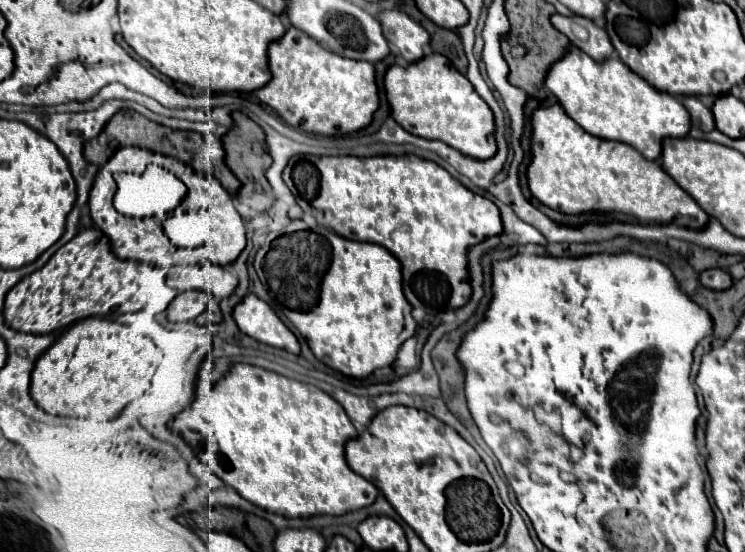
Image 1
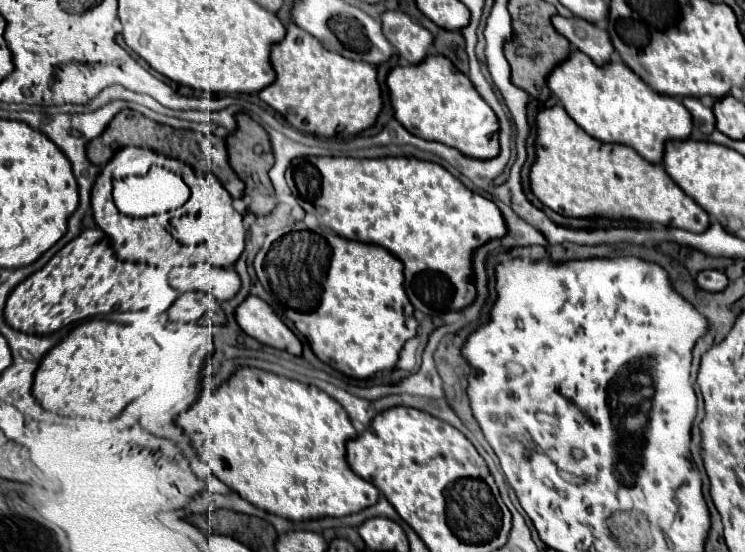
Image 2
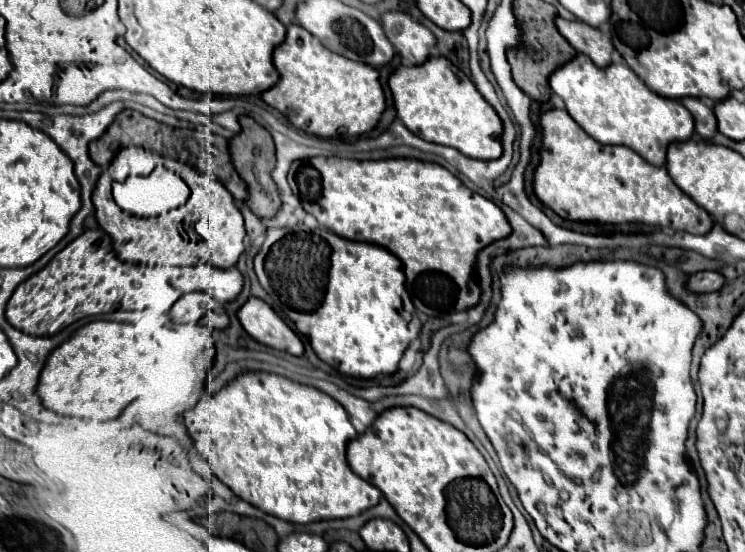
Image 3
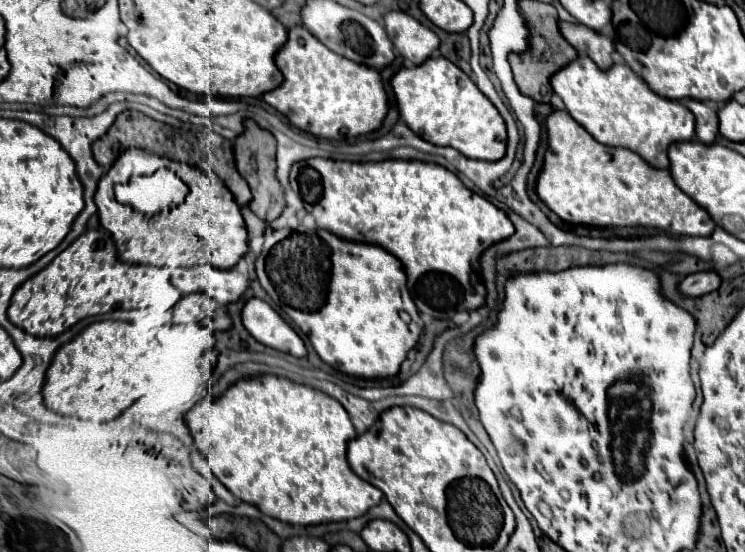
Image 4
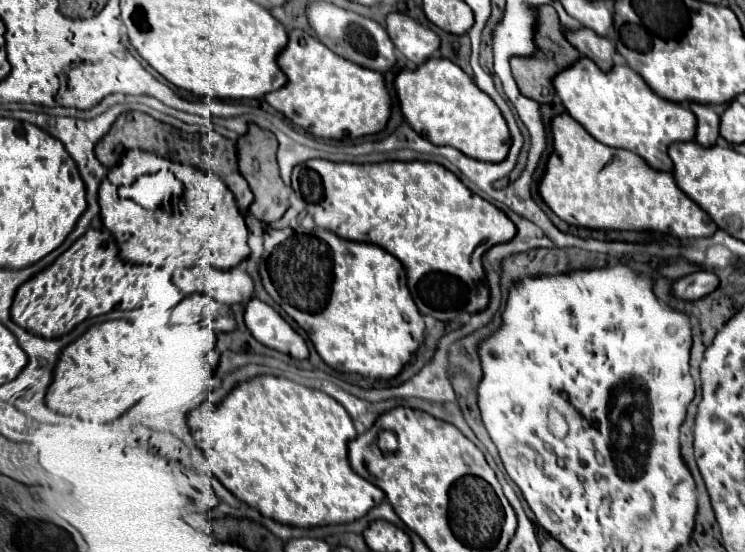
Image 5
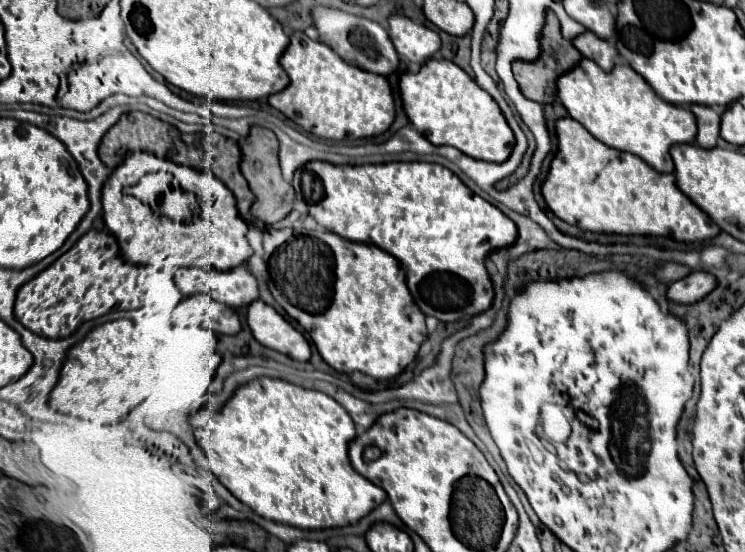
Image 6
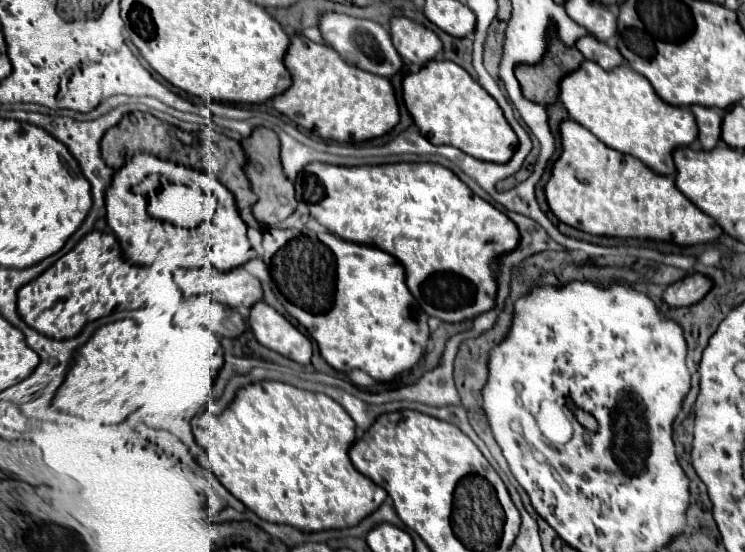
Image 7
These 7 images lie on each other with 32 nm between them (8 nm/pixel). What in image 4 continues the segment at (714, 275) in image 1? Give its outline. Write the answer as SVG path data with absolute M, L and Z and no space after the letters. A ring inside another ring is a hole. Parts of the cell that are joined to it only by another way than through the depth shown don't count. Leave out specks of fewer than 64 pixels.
M696 272L690 276L684 276L678 284L680 294L690 298L700 298L704 294L710 294L720 288L720 276L716 272Z

